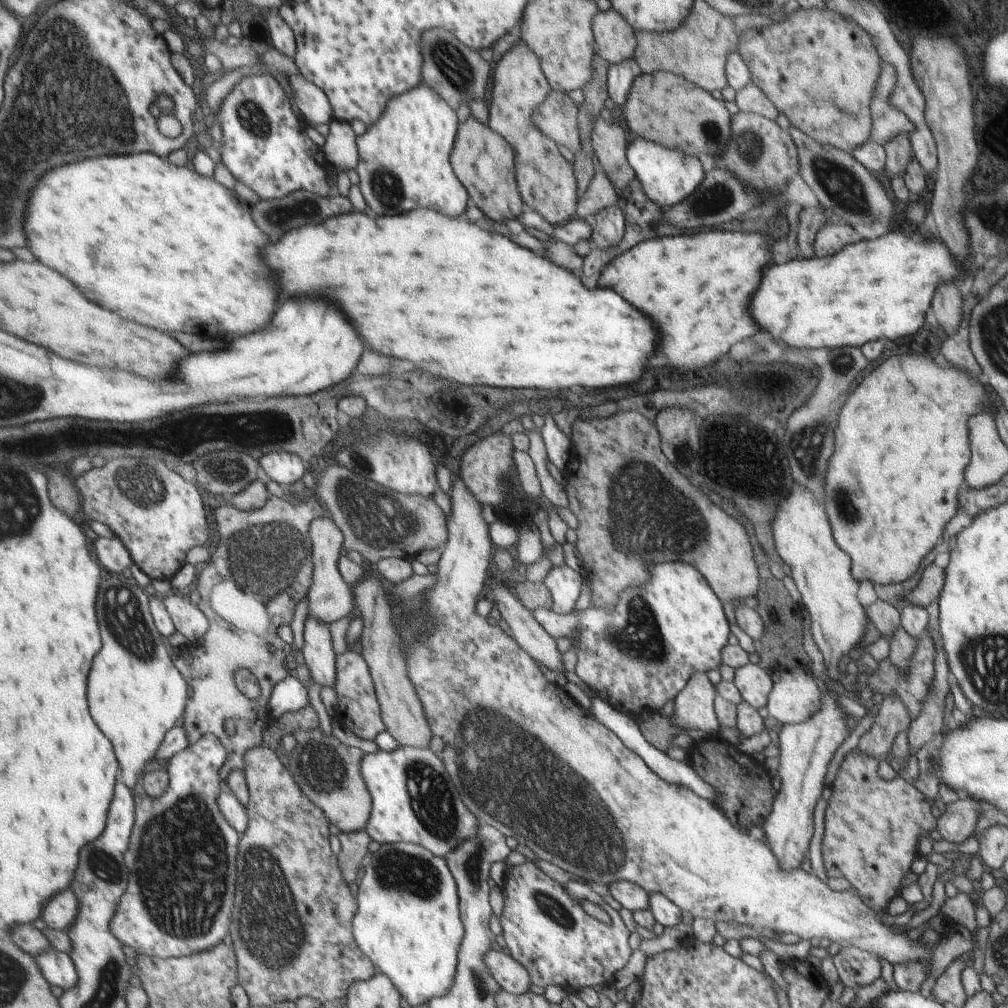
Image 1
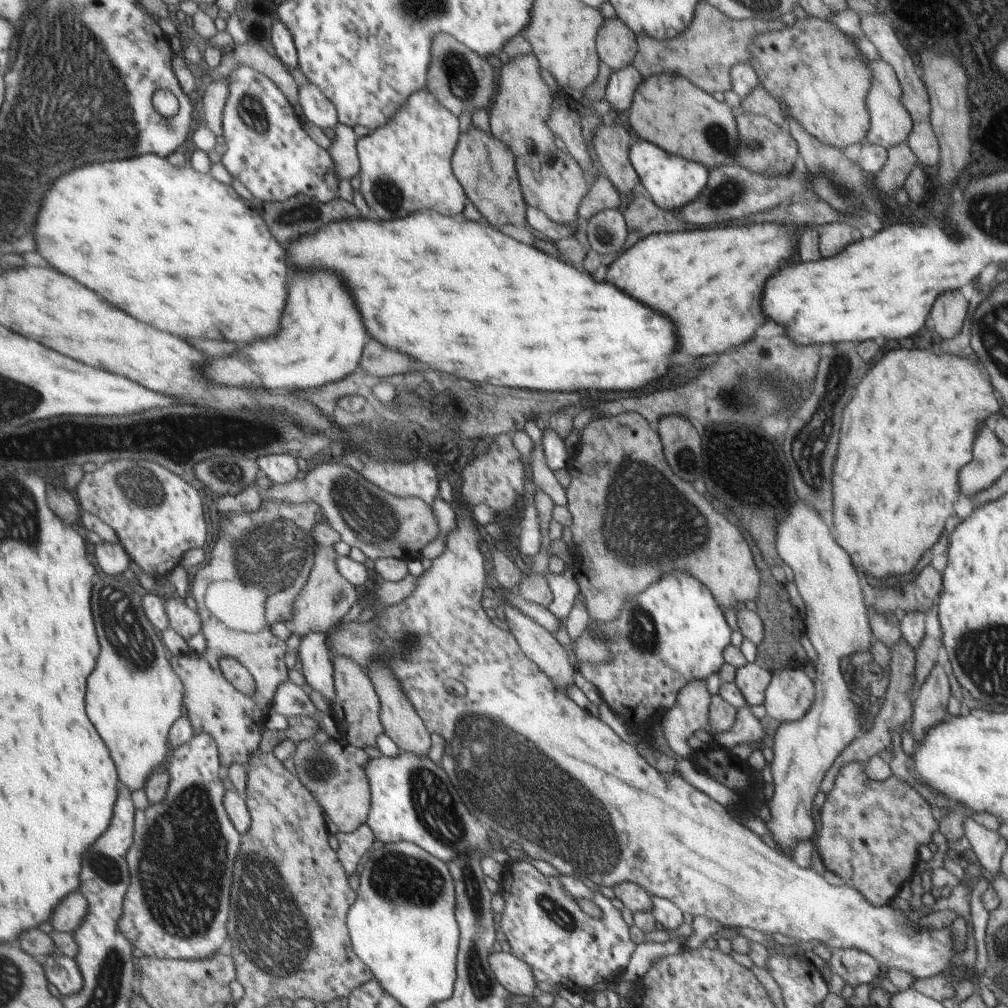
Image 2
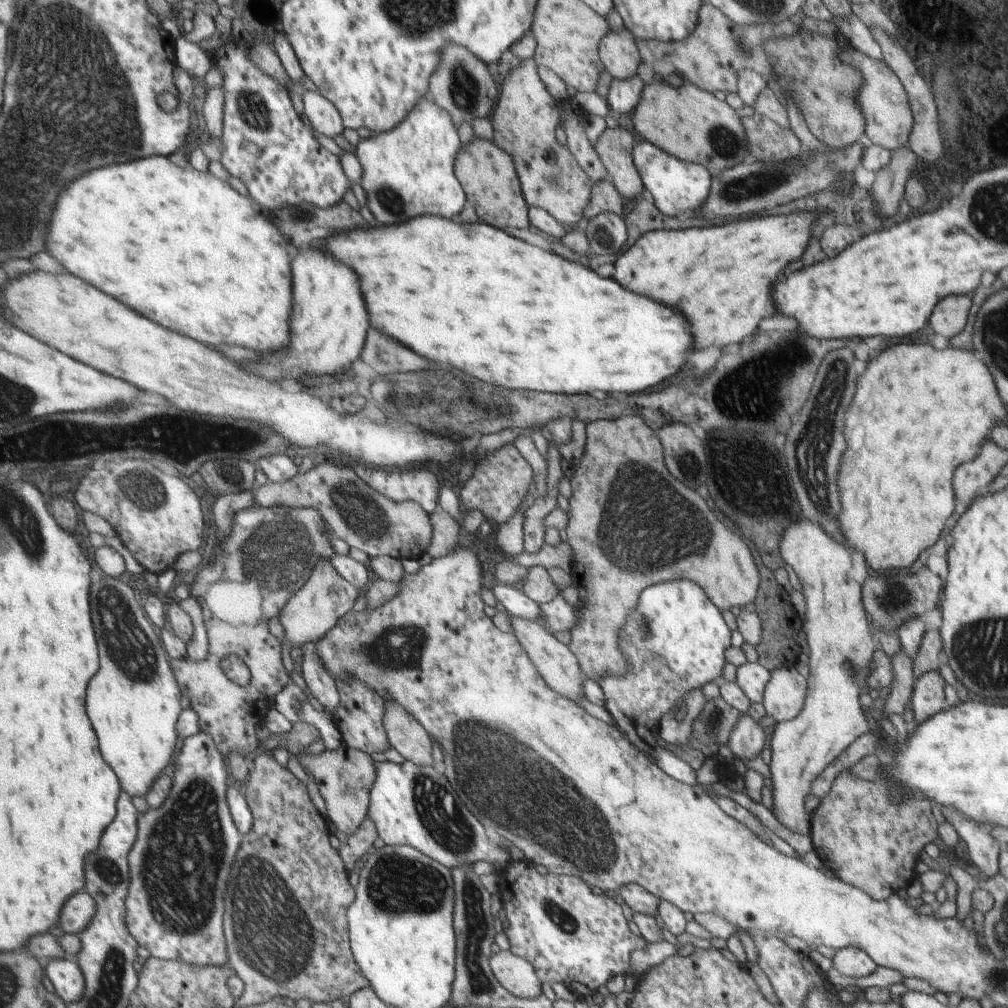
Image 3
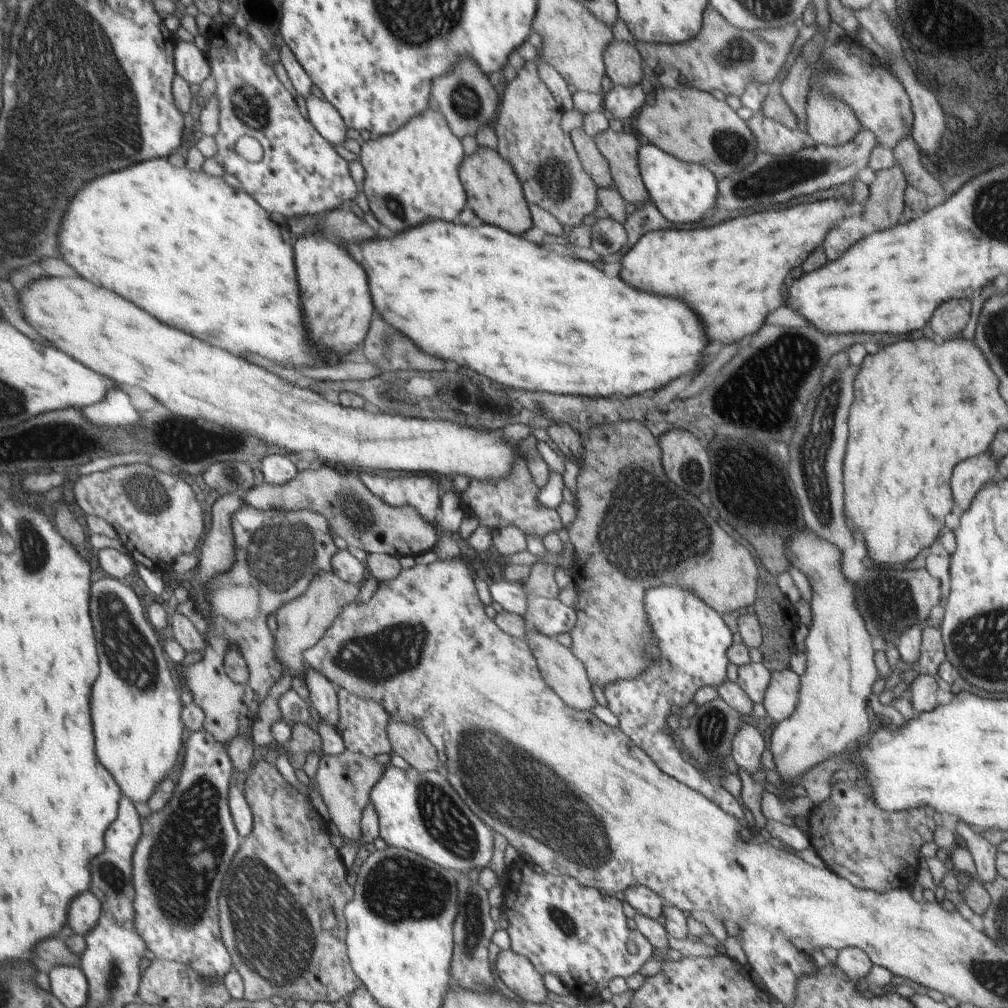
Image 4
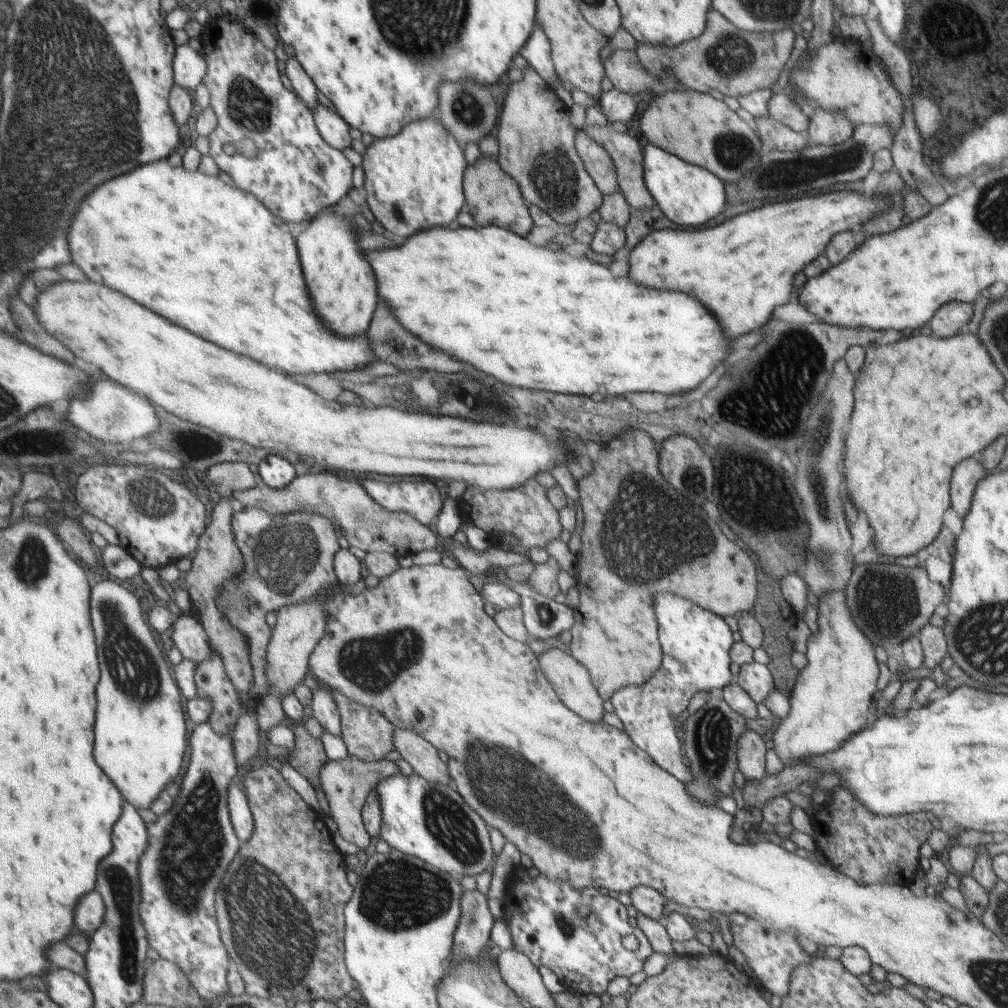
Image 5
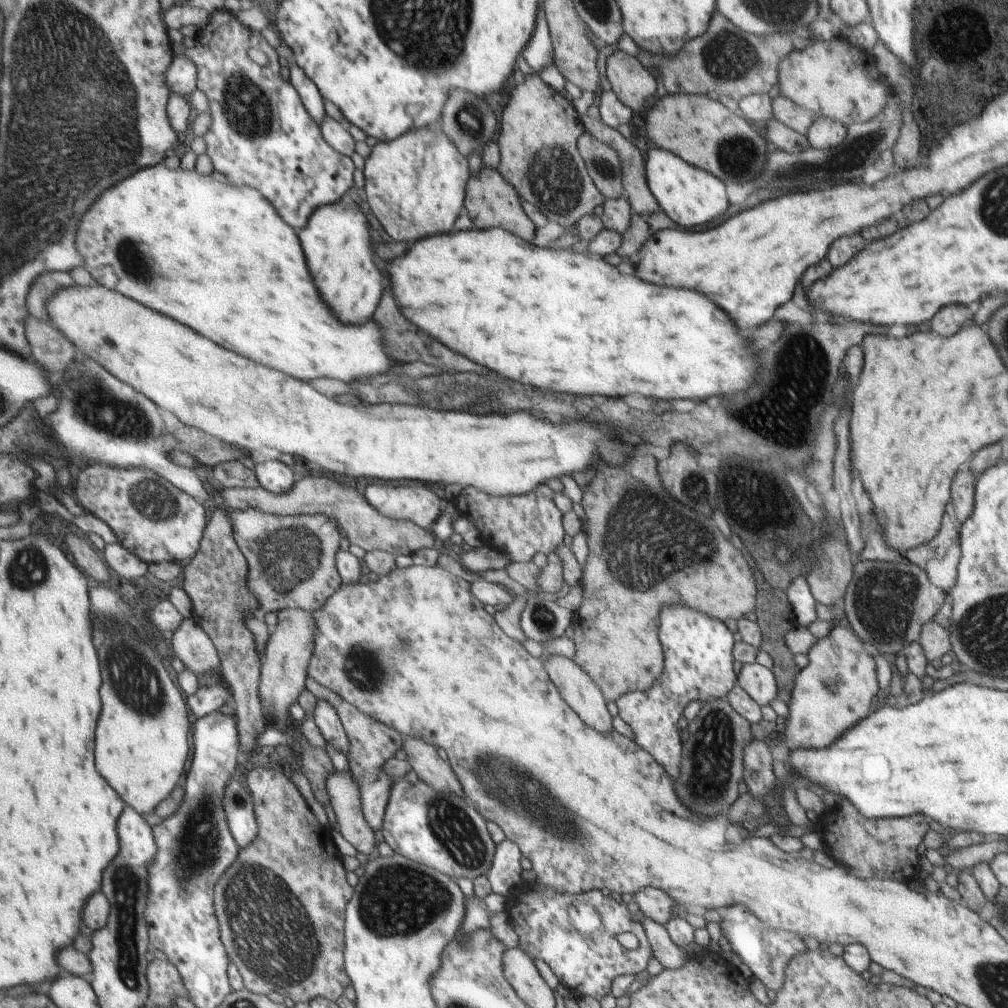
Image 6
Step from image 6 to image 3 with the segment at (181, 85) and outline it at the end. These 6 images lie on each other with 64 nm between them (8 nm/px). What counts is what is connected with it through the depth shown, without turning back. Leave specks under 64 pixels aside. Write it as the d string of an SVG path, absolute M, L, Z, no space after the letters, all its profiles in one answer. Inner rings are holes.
M183 36L176 42L176 66L189 72L189 76L204 78L205 74L213 68L211 56L203 51L197 43L187 42Z

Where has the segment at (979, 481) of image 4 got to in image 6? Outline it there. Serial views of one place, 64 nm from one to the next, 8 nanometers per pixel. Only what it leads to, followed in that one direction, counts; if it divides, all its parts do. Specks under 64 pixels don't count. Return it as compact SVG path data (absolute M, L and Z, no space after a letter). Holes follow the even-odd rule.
M969 468L956 472L952 480L952 503L956 520L962 522L971 514L975 503L975 484L977 477Z

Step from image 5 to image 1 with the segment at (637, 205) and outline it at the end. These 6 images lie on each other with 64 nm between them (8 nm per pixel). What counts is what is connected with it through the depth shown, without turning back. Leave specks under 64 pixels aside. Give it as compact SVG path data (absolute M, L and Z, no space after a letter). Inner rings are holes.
M600 116L595 117L592 121L590 142L609 182L615 188L625 188L628 180L634 178L634 174L626 161L625 149L628 143L621 127Z

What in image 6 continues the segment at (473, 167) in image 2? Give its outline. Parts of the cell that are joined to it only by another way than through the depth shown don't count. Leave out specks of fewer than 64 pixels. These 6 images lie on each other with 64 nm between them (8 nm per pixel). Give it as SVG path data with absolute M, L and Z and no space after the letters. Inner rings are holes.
M484 165L475 176L469 178L468 186L465 188L466 214L473 222L474 229L501 228L532 244L536 228L524 212L524 208L521 208L520 200L515 190L505 182L495 168Z

